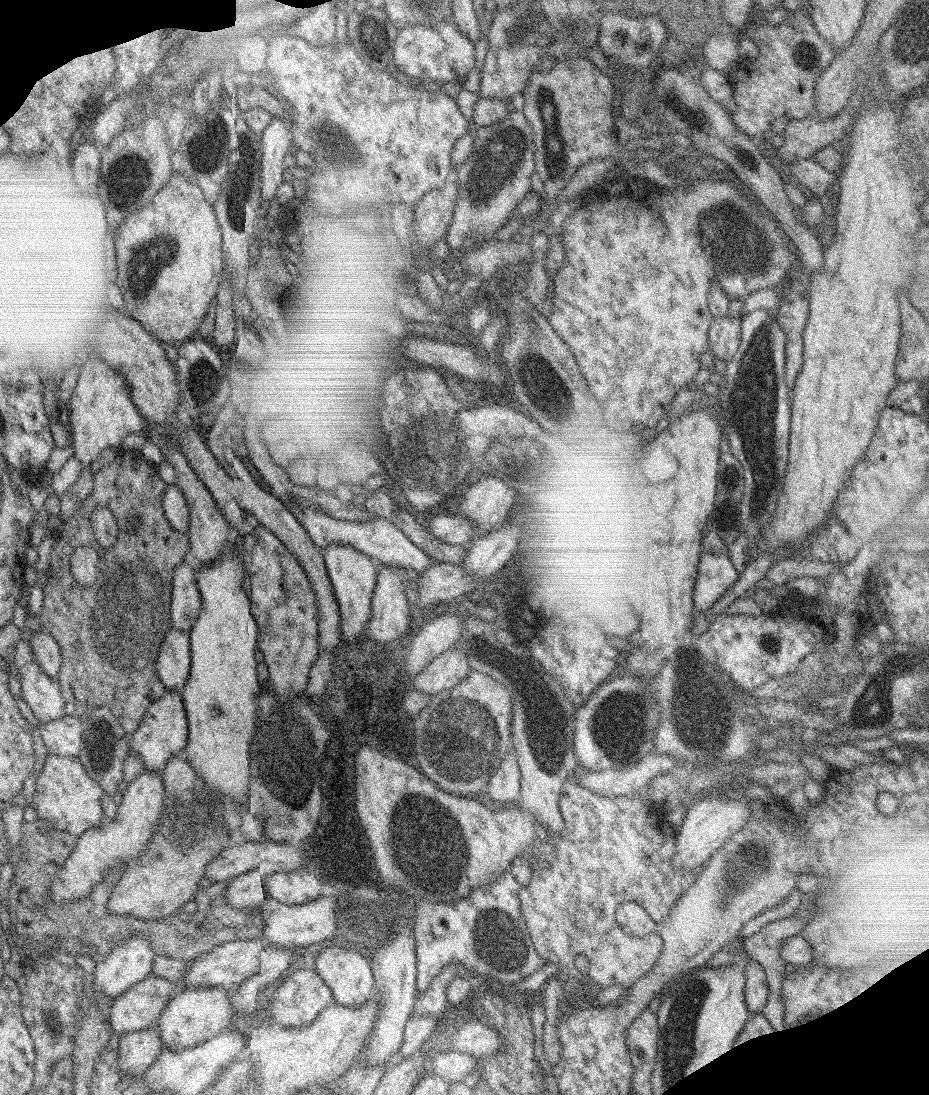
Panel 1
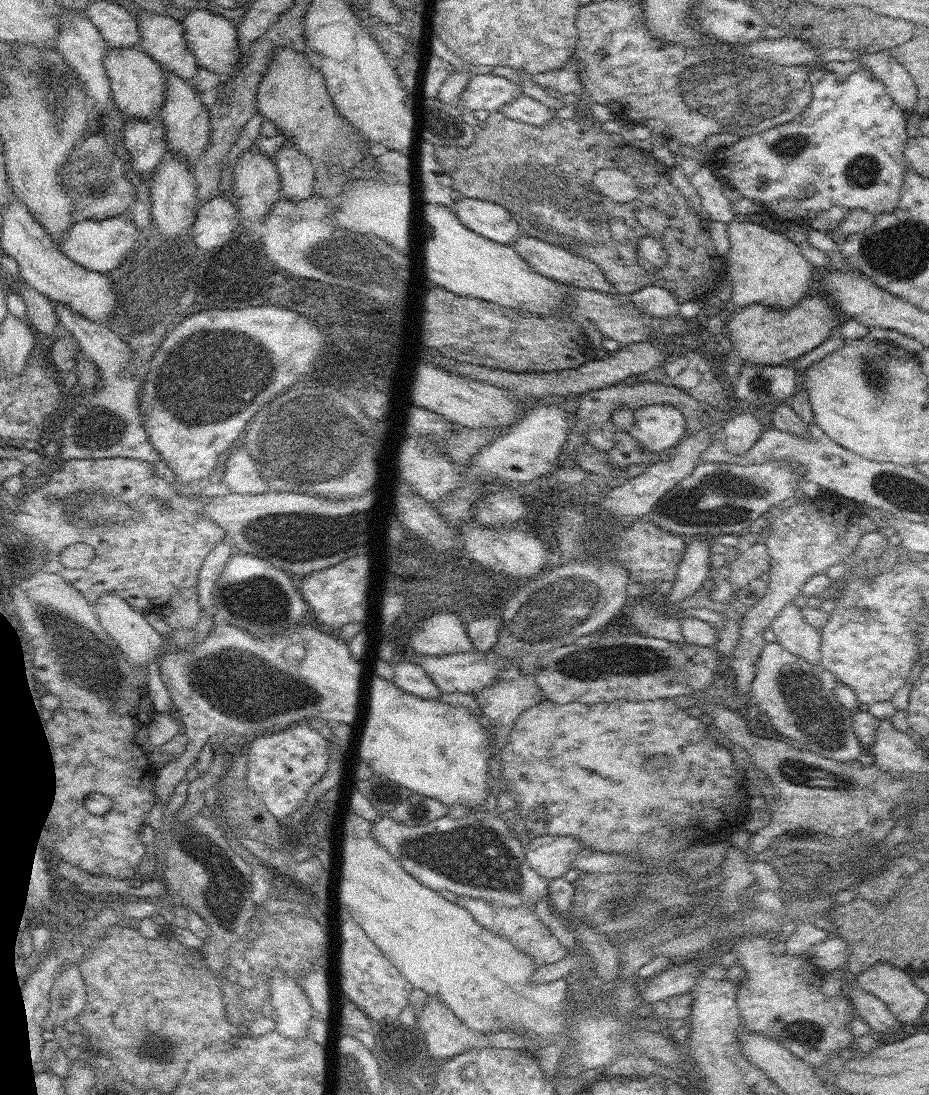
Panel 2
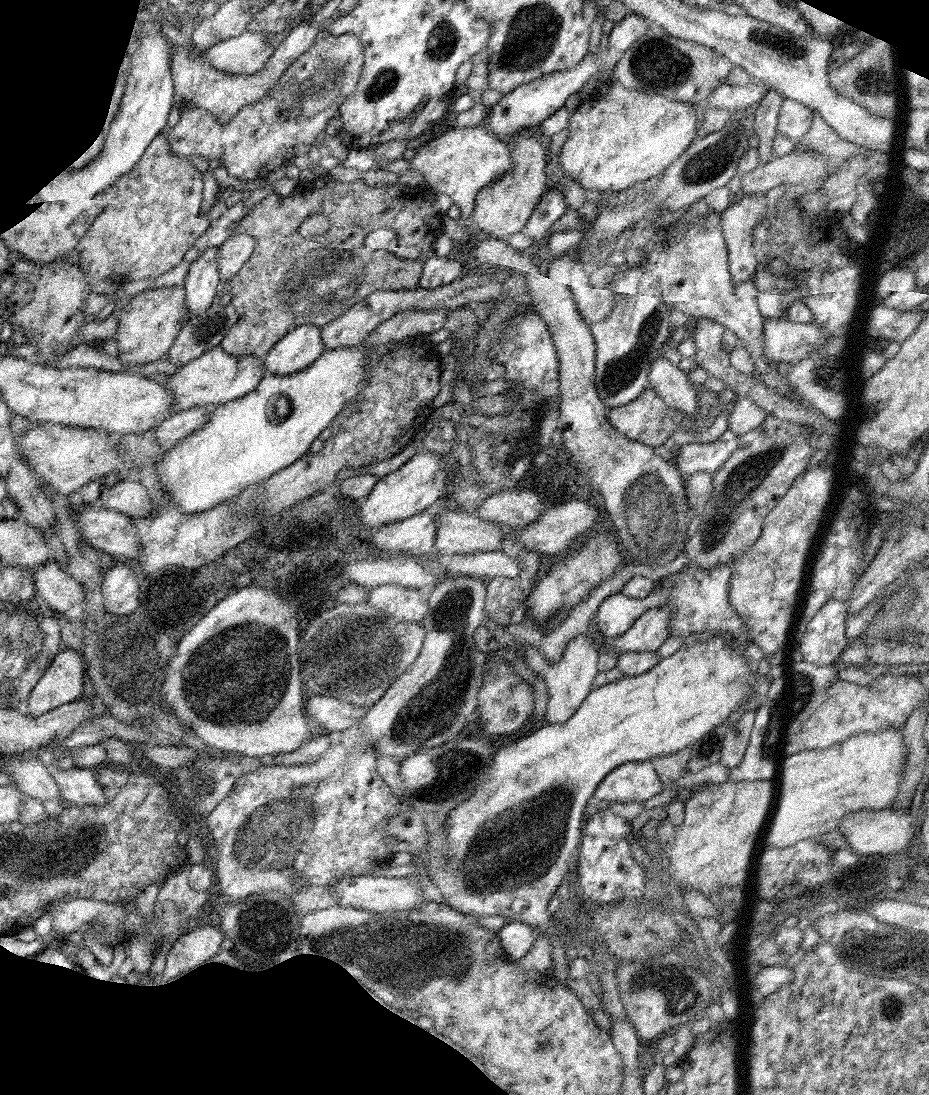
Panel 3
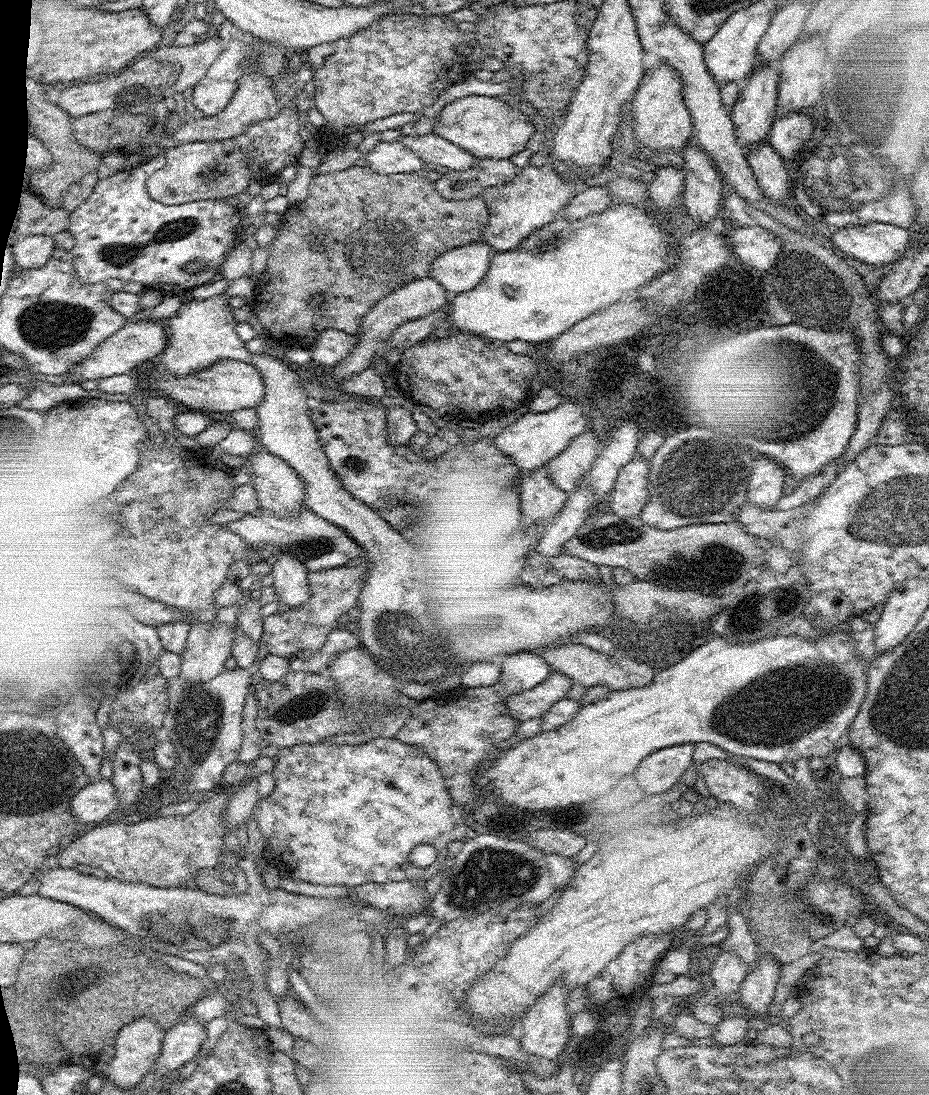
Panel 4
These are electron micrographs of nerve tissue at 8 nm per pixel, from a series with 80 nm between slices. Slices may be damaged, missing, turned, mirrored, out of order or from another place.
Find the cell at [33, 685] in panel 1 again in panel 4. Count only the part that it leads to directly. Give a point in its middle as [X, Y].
[432, 149]

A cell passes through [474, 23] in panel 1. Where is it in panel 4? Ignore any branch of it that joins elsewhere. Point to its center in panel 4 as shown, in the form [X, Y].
[95, 803]

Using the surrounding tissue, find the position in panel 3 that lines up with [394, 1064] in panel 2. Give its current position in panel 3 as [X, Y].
[880, 896]

